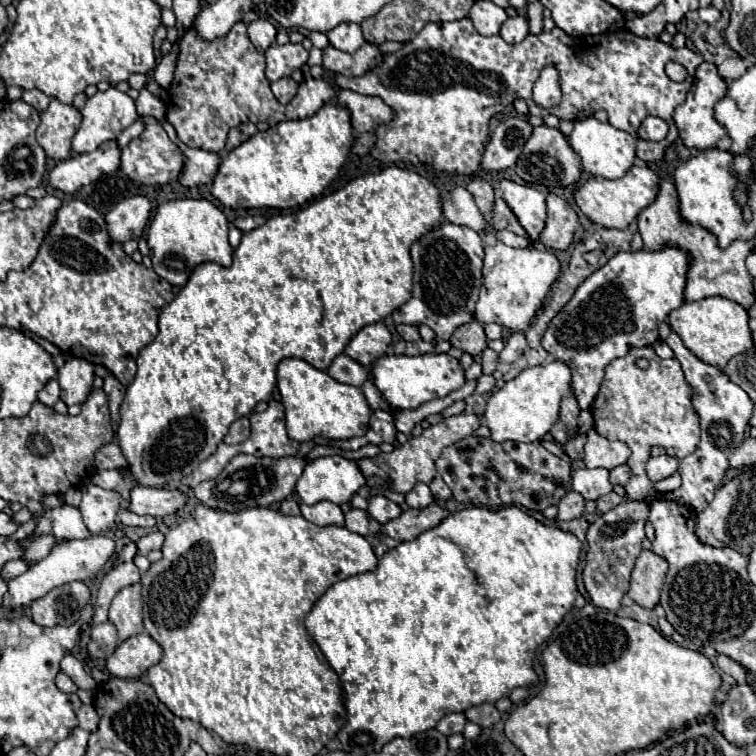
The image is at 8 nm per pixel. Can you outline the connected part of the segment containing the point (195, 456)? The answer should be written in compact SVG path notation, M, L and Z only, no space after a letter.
M387 167L377 175L363 175L357 177L355 181L351 181L349 185L345 185L343 189L323 197L323 199L315 199L311 205L303 207L301 211L293 213L293 215L275 215L271 217L265 225L249 231L243 235L239 247L233 251L233 265L229 269L219 267L217 263L203 263L199 265L189 281L181 287L179 295L161 309L159 313L159 335L145 345L139 351L137 357L137 375L133 379L133 383L127 387L125 399L121 403L119 409L119 425L115 429L115 439L127 459L127 467L125 469L109 469L109 471L101 471L95 473L93 483L103 487L103 489L111 489L115 493L121 495L121 509L119 509L119 521L123 525L133 525L133 527L155 527L155 517L151 515L137 515L131 513L129 509L129 493L131 489L135 489L135 485L141 487L163 487L163 485L171 485L171 487L181 487L181 479L187 477L189 473L193 473L201 461L205 461L207 457L211 457L217 449L217 445L223 441L223 437L229 431L229 425L233 421L237 421L239 417L249 415L255 405L259 401L267 401L273 387L277 383L277 366L281 359L285 357L297 357L307 361L309 365L313 365L315 369L327 371L327 367L331 365L331 361L343 353L345 345L349 343L349 339L365 325L369 323L377 323L383 317L391 315L397 307L401 307L403 303L407 303L411 299L411 283L413 283L413 263L409 257L409 247L415 239L419 239L421 235L425 235L429 229L433 229L441 219L441 201L439 201L439 193L437 189L421 175L417 175L411 169L401 169L401 167Z

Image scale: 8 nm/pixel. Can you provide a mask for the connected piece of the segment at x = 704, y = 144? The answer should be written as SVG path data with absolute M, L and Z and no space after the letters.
M701 63L697 67L697 73L695 73L695 85L693 89L687 93L687 99L685 103L681 103L675 113L673 113L673 119L675 119L675 125L679 129L679 137L683 141L685 147L689 149L711 149L715 147L715 143L725 135L725 129L715 121L713 117L713 107L715 103L725 95L725 81L717 75L717 67L711 65L711 63Z

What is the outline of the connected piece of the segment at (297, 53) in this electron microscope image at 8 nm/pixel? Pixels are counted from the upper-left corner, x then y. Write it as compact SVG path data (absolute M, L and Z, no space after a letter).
M273 43L265 51L267 59L267 69L265 75L269 81L279 81L281 77L289 77L295 69L303 67L309 59L309 51L305 51L303 45L287 43L287 45L277 45Z

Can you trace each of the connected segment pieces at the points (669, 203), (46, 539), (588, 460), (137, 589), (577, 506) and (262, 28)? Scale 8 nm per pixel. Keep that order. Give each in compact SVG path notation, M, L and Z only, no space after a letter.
M667 179L661 181L657 199L639 213L639 233L643 237L647 251L659 251L663 247L679 247L689 255L689 269L687 269L687 285L685 285L685 301L701 301L705 297L725 297L737 301L745 309L755 303L753 291L753 277L745 269L745 257L753 251L753 241L733 241L729 249L719 249L715 237L699 225L683 223L679 217L679 203L675 185Z
M49 533L49 535L27 535L21 559L27 561L27 565L31 567L31 565L39 563L43 557L47 557L47 553L51 553L51 549L55 545L57 545L57 539L53 537L53 533Z
M591 429L587 433L587 441L585 441L585 465L589 469L597 469L597 467L603 467L603 469L613 469L617 465L623 465L627 463L631 455L631 449L621 443L621 441L609 441L605 437L599 437L595 433L595 429Z
M141 585L123 587L109 607L109 621L117 627L119 641L125 641L127 637L143 633L143 621L141 621Z
M569 491L561 503L559 503L559 515L557 515L557 521L571 521L571 519L577 519L581 517L585 511L585 499L575 493L575 491Z
M259 17L255 19L253 23L247 25L247 33L249 33L249 39L251 43L259 49L259 51L265 51L273 41L276 40L275 27L269 19L265 17Z

